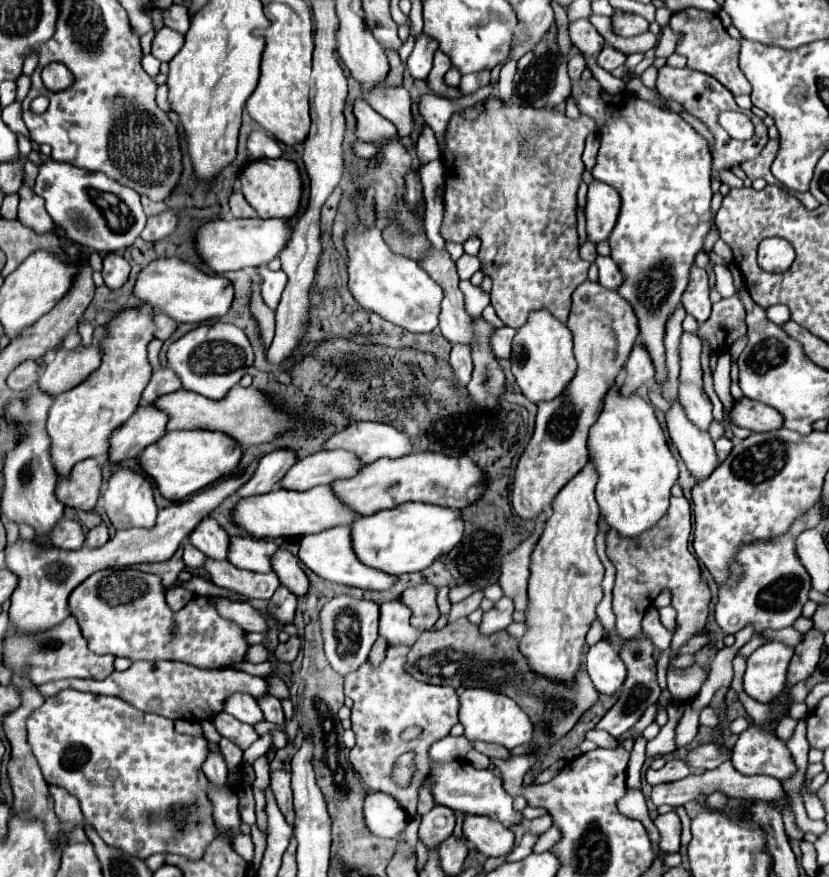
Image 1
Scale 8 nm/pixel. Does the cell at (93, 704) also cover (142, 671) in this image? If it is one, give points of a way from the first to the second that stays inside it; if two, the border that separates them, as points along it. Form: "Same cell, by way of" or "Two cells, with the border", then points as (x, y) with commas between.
Two cells, with the border (55, 695), (66, 689), (75, 689), (76, 691), (94, 693), (94, 695), (119, 697), (122, 701), (126, 701), (127, 704), (140, 711), (152, 713)

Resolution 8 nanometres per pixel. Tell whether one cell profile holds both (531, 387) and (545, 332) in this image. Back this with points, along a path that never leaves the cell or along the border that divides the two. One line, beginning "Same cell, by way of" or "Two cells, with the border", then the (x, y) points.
Same cell, by way of (543, 378)

